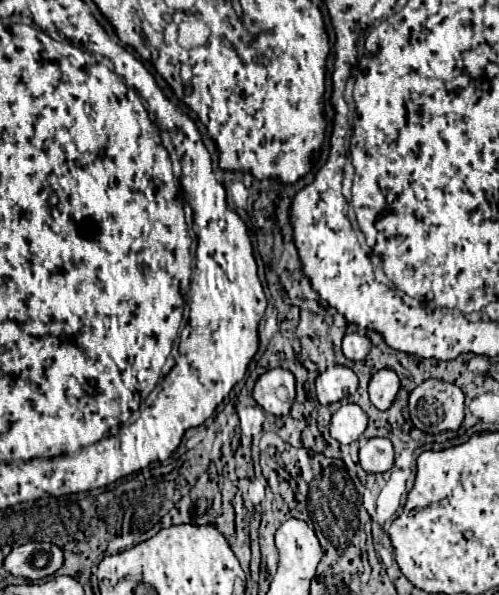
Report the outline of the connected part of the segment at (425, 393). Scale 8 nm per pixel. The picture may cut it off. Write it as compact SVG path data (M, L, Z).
M426 380L410 392L410 418L426 434L458 430L464 422L464 392L442 380Z

